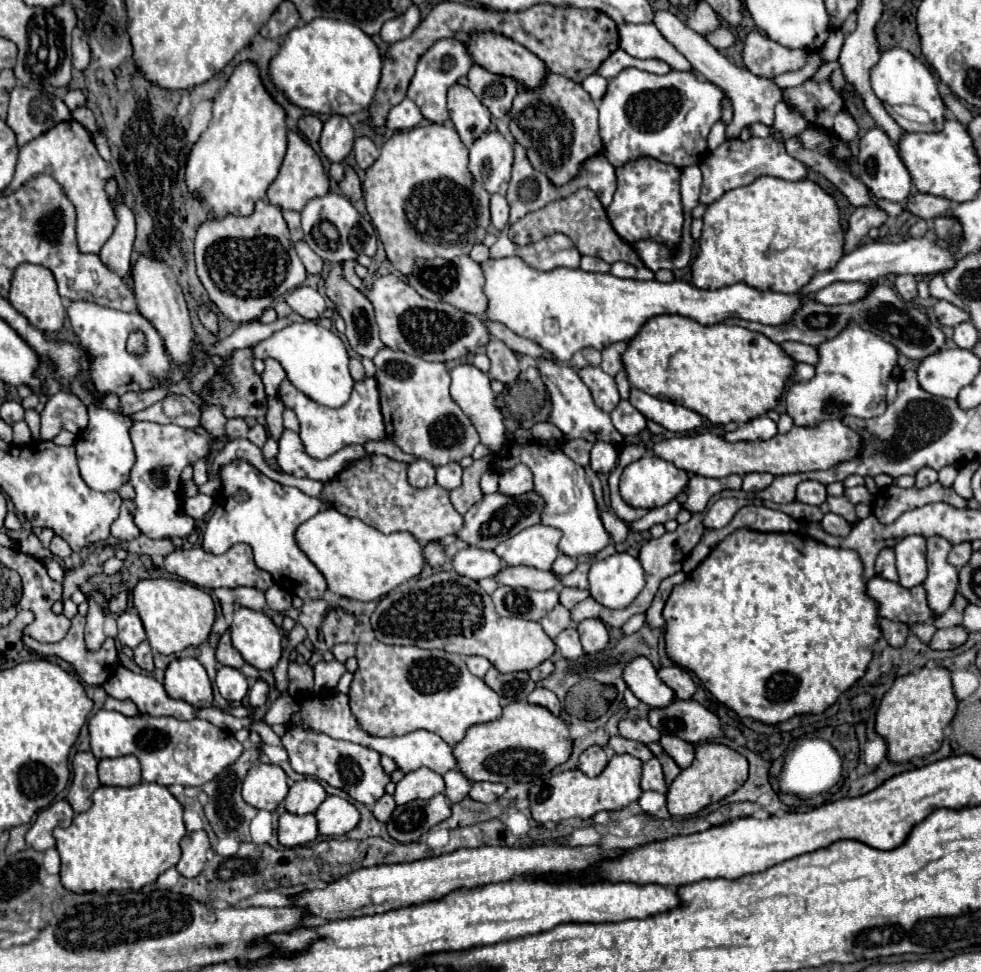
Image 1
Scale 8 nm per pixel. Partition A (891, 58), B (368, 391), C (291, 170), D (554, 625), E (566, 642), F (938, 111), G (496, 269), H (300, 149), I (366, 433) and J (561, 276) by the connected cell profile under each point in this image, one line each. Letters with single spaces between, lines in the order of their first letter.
A F
B I
C H
D
E
G J

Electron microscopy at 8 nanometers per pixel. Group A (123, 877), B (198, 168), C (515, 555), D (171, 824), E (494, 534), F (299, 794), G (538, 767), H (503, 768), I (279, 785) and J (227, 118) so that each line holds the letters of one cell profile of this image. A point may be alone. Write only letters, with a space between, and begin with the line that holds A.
A D
B J
C
E
F
G H
I

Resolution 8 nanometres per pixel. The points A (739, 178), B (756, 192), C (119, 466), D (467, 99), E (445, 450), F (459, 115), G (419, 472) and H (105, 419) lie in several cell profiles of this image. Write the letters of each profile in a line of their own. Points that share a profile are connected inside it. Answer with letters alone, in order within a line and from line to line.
A
B
C H
D F
E
G

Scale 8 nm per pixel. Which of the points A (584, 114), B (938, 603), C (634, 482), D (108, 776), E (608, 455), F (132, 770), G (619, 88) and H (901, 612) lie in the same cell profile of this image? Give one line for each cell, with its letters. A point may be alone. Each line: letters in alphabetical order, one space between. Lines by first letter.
A
B
C
D F
E
G
H

